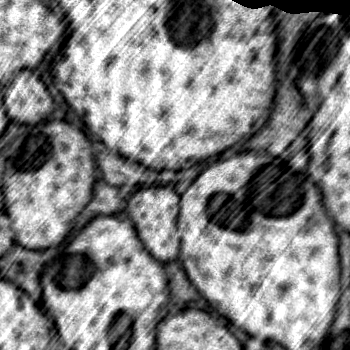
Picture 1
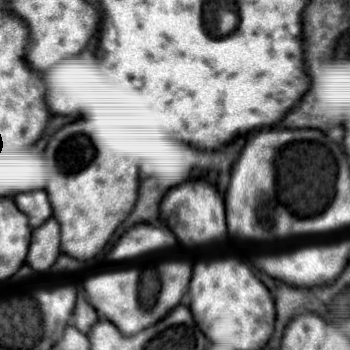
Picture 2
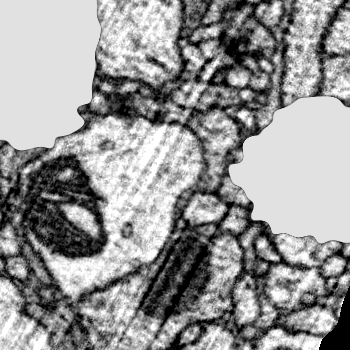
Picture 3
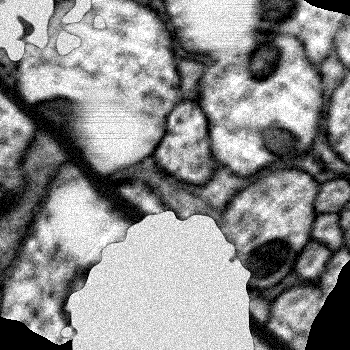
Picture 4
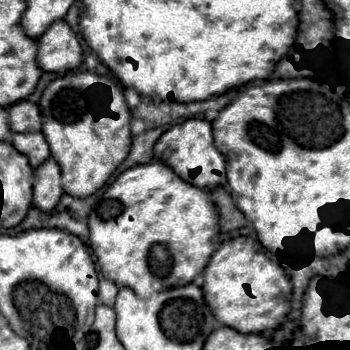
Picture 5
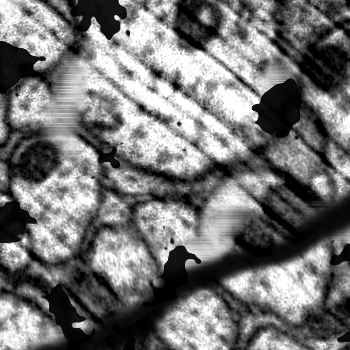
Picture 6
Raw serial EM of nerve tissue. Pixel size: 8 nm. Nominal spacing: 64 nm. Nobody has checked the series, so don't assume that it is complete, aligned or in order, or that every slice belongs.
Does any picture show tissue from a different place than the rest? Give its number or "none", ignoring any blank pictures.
3

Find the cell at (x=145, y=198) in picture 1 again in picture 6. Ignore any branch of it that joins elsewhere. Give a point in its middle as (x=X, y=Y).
(x=171, y=230)

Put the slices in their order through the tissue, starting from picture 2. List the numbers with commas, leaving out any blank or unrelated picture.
2, 5, 4, 6, 1

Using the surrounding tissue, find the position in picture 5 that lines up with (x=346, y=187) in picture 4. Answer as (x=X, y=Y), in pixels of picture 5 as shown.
(x=41, y=202)

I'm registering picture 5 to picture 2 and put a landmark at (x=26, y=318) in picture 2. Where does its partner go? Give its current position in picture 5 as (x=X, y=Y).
(x=64, y=314)

